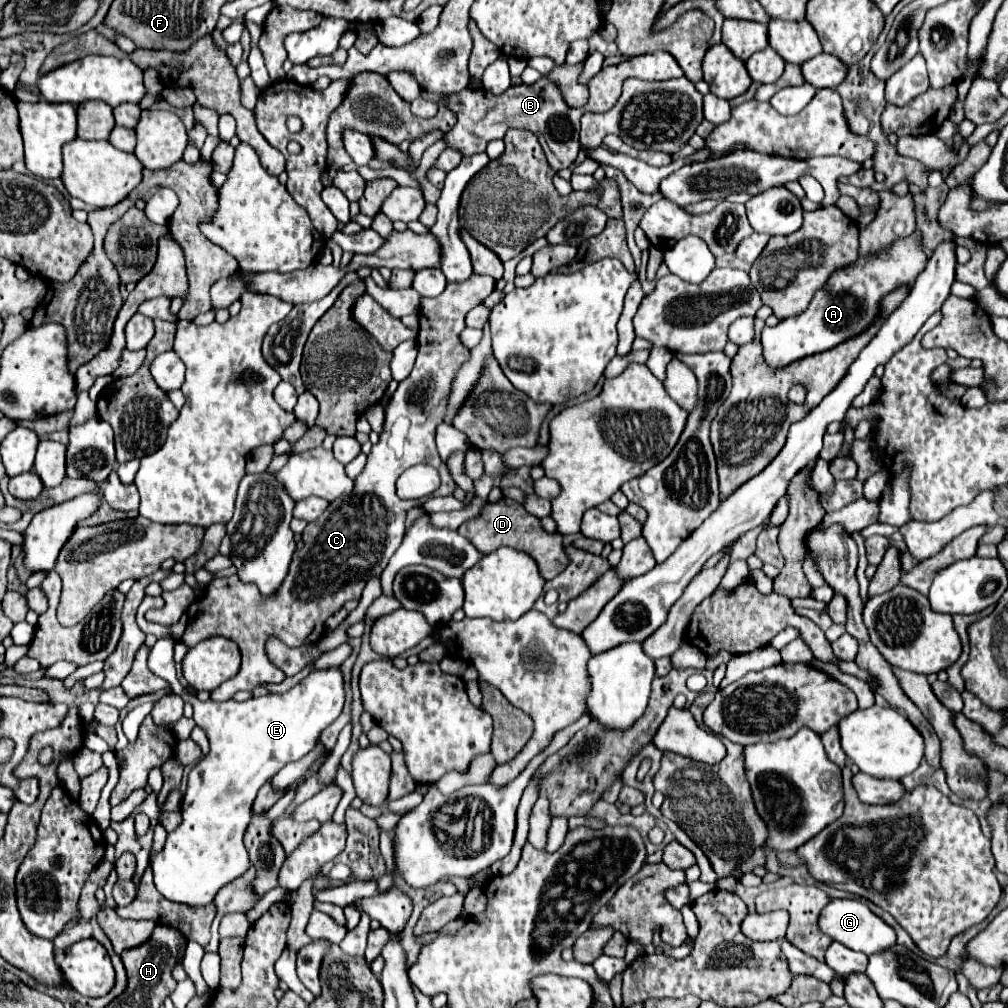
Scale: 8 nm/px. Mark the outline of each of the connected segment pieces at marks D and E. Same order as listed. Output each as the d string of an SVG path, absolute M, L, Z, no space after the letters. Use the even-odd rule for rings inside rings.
M504 499L504 501L498 501L498 503L488 503L484 507L484 513L476 521L468 521L468 525L462 525L458 529L458 533L462 537L466 537L482 555L488 555L496 547L502 547L502 545L528 553L538 563L540 575L546 581L560 575L570 563L568 555L564 553L562 535L560 533L554 533L554 535L546 533L540 525L540 519L530 515L518 501L512 501L512 499Z
M158 639L158 643L150 649L148 655L148 667L152 669L154 675L166 679L172 685L172 693L184 699L184 703L190 703L194 707L194 721L198 727L204 729L208 741L210 741L210 753L194 765L188 777L188 789L182 799L180 811L182 811L182 825L168 833L166 845L160 853L156 853L150 859L150 867L154 873L154 885L160 891L162 897L174 903L184 903L190 907L202 907L212 903L214 895L232 879L240 877L248 865L248 853L242 843L244 829L248 827L252 817L252 803L256 799L258 789L268 783L284 765L298 761L306 753L310 753L320 739L320 733L334 723L334 719L340 715L342 705L344 705L344 685L342 685L342 673L338 667L326 669L326 671L312 671L306 679L302 679L296 687L290 691L276 695L260 695L252 697L244 703L238 701L226 701L226 703L216 703L212 699L200 701L196 693L188 691L186 687L180 685L176 679L176 669L174 669L174 641L172 639Z

